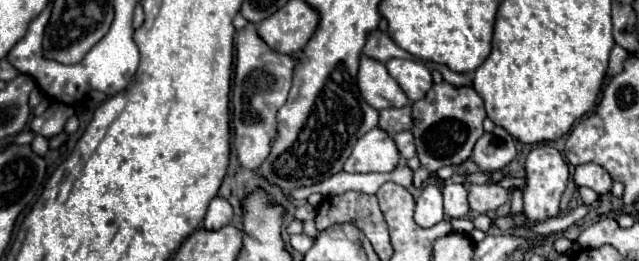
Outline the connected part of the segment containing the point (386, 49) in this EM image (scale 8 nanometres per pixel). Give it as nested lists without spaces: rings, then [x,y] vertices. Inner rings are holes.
[[[374,30],[368,36],[368,42],[364,46],[364,56],[374,58],[378,62],[388,62],[390,58],[412,58],[406,50],[398,48],[388,34],[382,34],[380,30]]]

